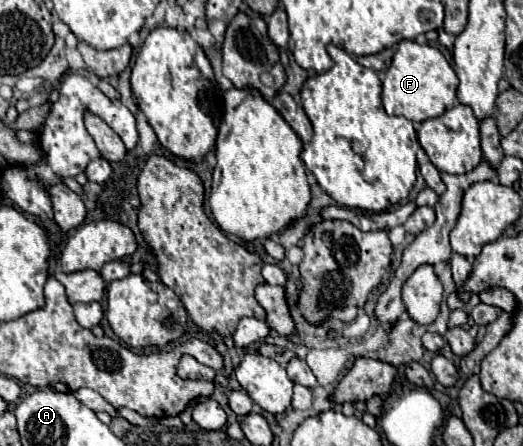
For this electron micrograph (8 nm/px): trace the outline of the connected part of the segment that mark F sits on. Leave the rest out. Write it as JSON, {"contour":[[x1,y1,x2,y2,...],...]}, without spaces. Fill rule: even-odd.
{"contour":[[402,40,392,58,390,68,386,70,382,104,390,116,404,116,412,122,424,122,428,118,438,118,440,114,454,106,456,88,458,78,440,50,428,44]]}

